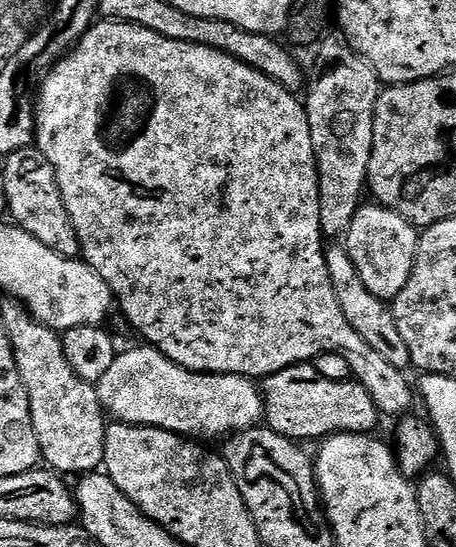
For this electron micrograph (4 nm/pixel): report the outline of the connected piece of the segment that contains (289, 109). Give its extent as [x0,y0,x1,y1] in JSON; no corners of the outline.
[35,21,415,416]

